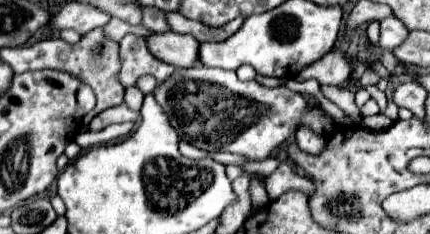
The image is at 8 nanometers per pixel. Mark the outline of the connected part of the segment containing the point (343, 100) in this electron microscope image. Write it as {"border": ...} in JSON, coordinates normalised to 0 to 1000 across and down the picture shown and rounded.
{"border":[[[747,368],[747,393],[751,393],[756,419],[765,419],[770,436],[779,436],[802,487],[812,487],[826,530],[840,521],[840,487],[835,487],[835,462],[826,444],[826,402],[821,393],[798,385],[788,368]]]}

